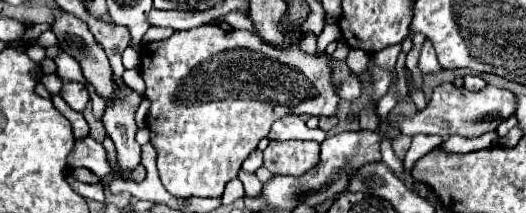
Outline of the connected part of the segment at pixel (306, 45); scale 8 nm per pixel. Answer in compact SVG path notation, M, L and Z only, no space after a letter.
M302 35L302 37L298 39L298 43L294 43L294 45L298 45L298 49L300 49L302 53L306 53L306 55L326 55L326 57L328 57L326 51L318 51L318 47L316 47L316 37L312 37L312 35Z

